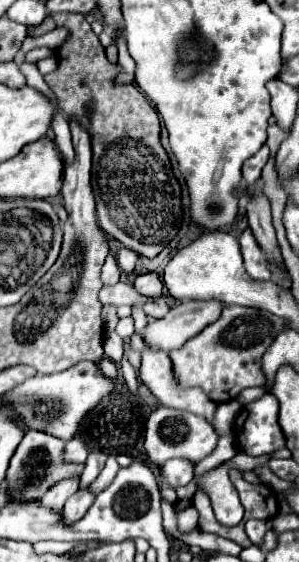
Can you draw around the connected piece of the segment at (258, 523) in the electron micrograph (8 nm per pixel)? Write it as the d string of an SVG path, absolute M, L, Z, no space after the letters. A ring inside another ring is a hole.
M249 519L245 523L245 531L253 545L261 545L261 539L267 533L267 529L271 529L271 519Z

